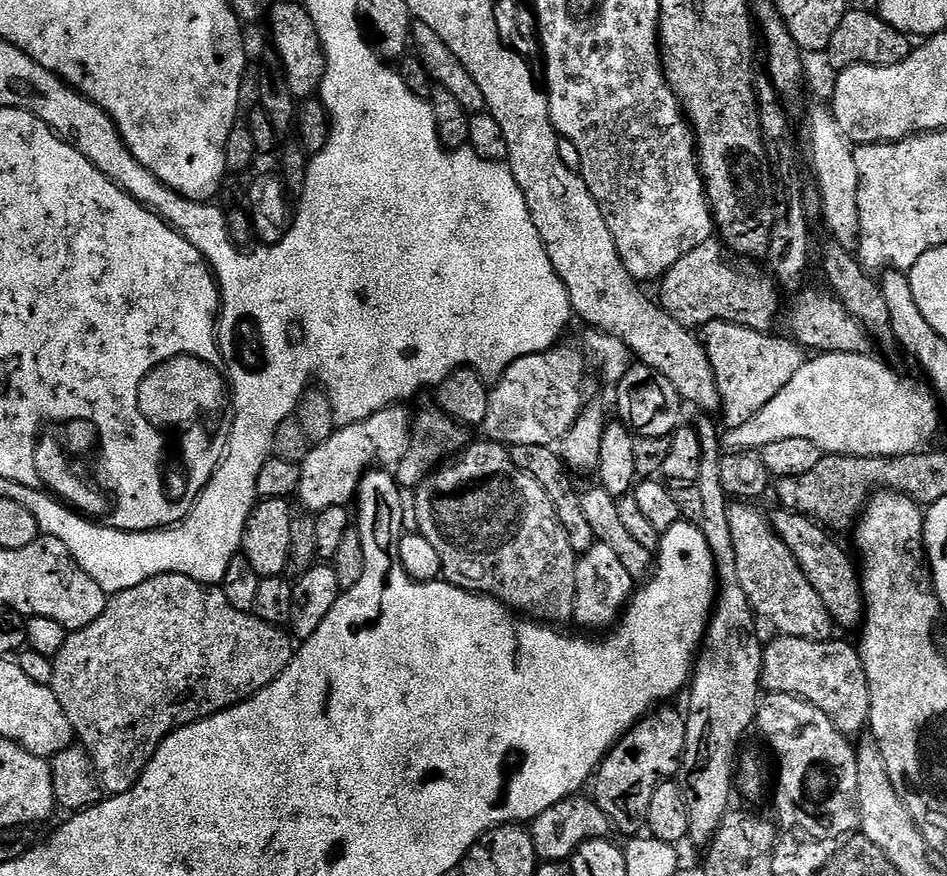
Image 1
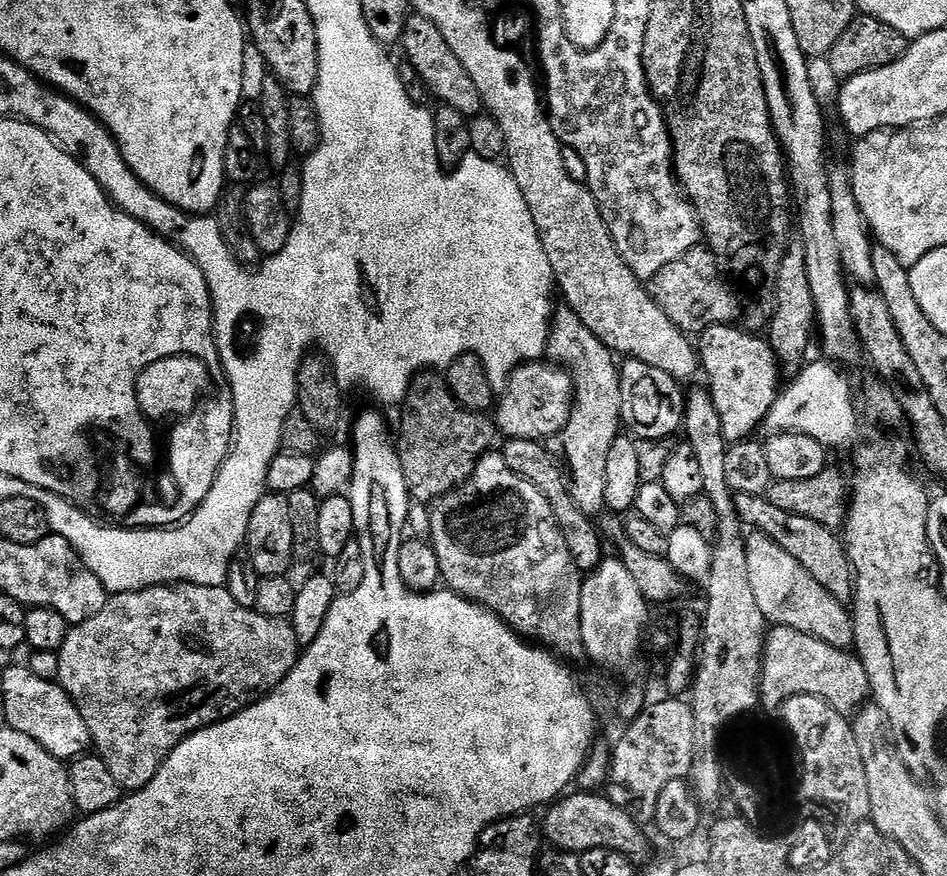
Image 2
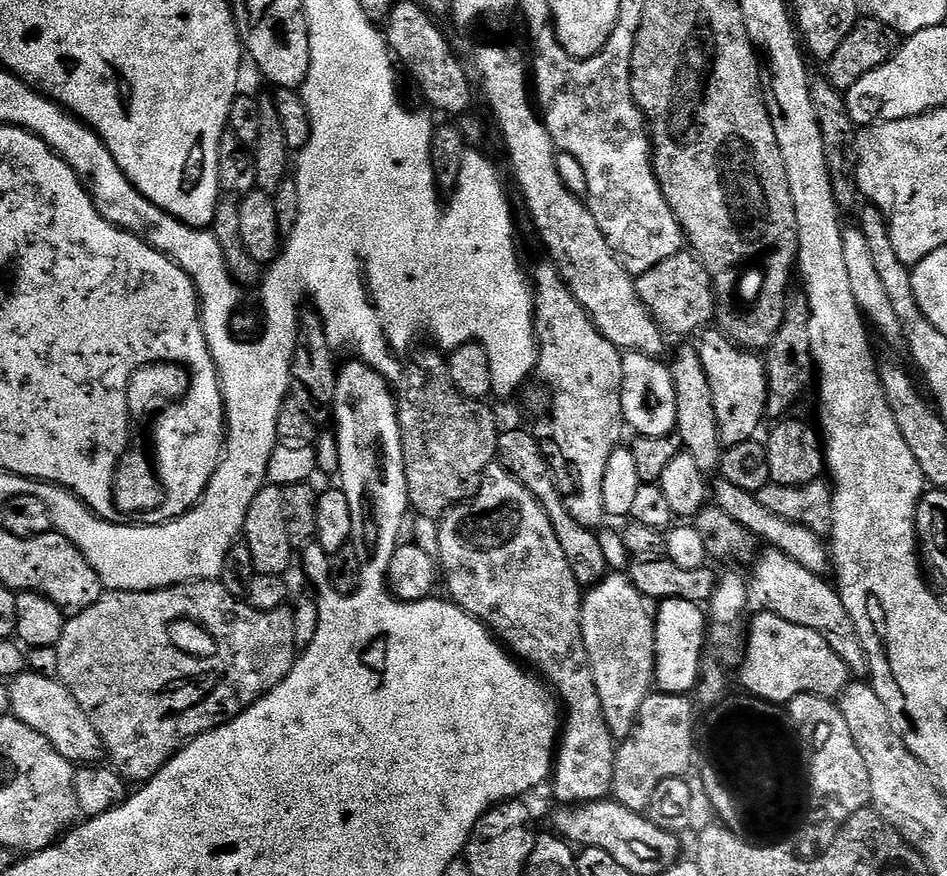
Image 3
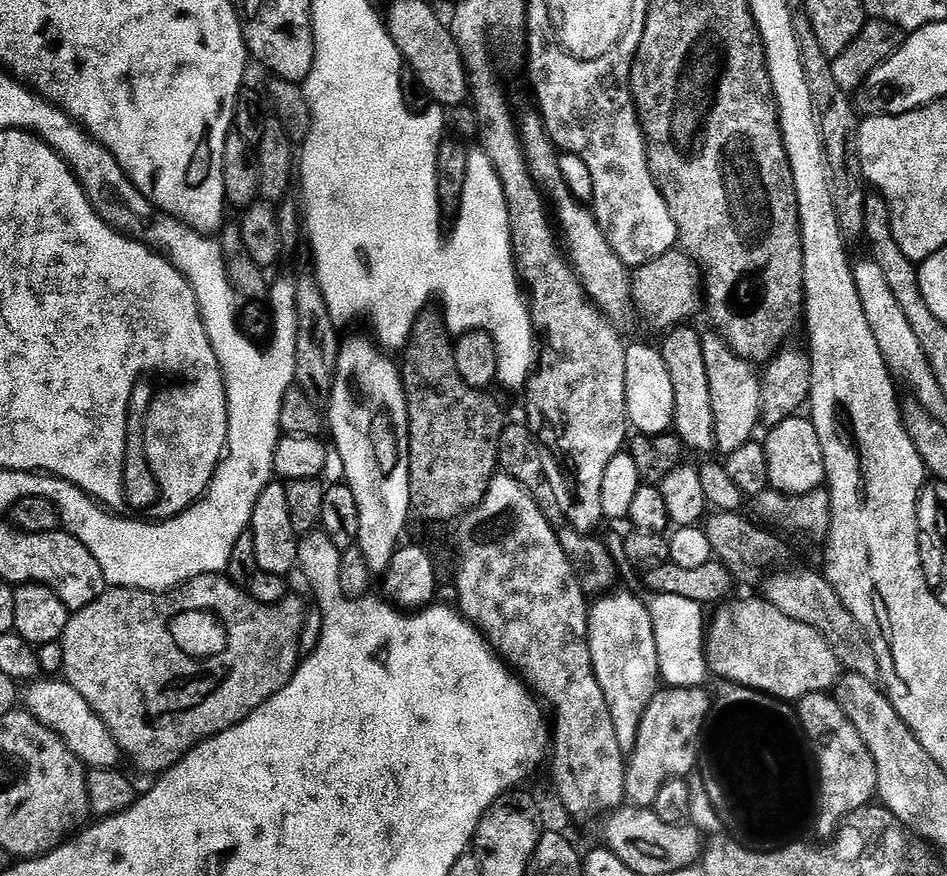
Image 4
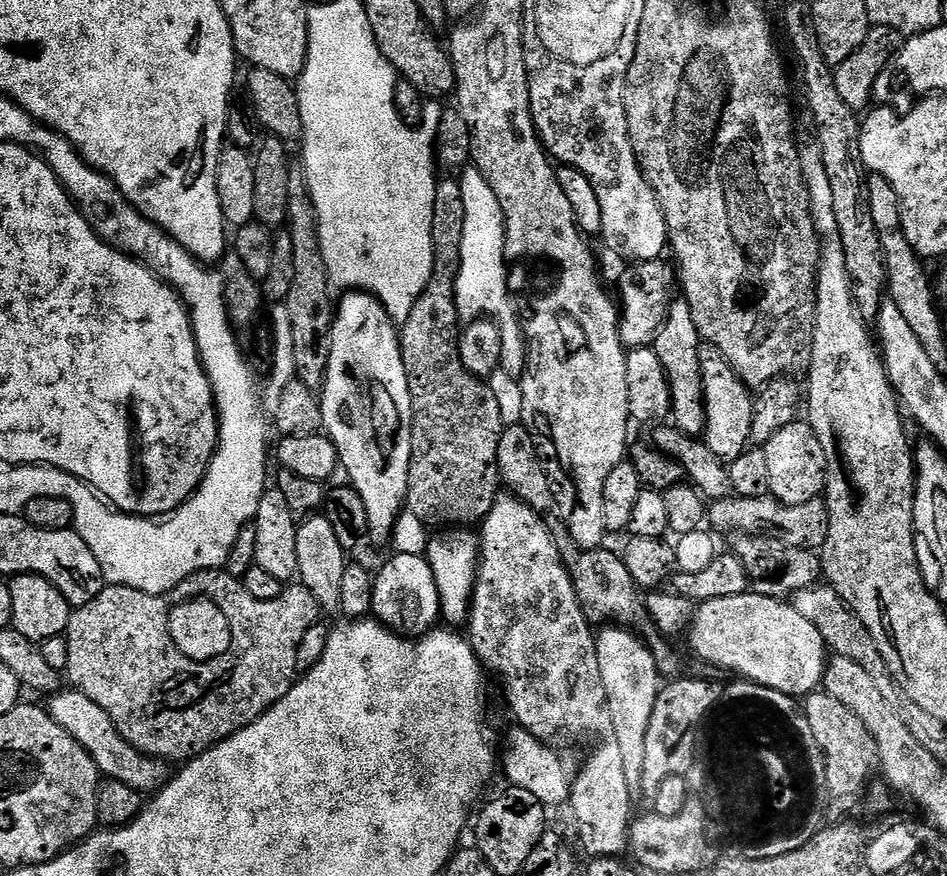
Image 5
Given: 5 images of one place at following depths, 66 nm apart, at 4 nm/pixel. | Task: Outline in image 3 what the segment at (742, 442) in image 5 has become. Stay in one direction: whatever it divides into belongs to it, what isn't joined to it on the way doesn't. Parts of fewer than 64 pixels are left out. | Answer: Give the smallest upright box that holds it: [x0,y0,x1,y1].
[698,326,768,448]

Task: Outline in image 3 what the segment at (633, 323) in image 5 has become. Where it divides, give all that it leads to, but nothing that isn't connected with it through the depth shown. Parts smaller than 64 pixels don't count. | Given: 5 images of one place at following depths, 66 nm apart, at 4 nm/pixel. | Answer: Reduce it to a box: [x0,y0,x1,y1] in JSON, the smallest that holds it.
[635,250,718,338]

